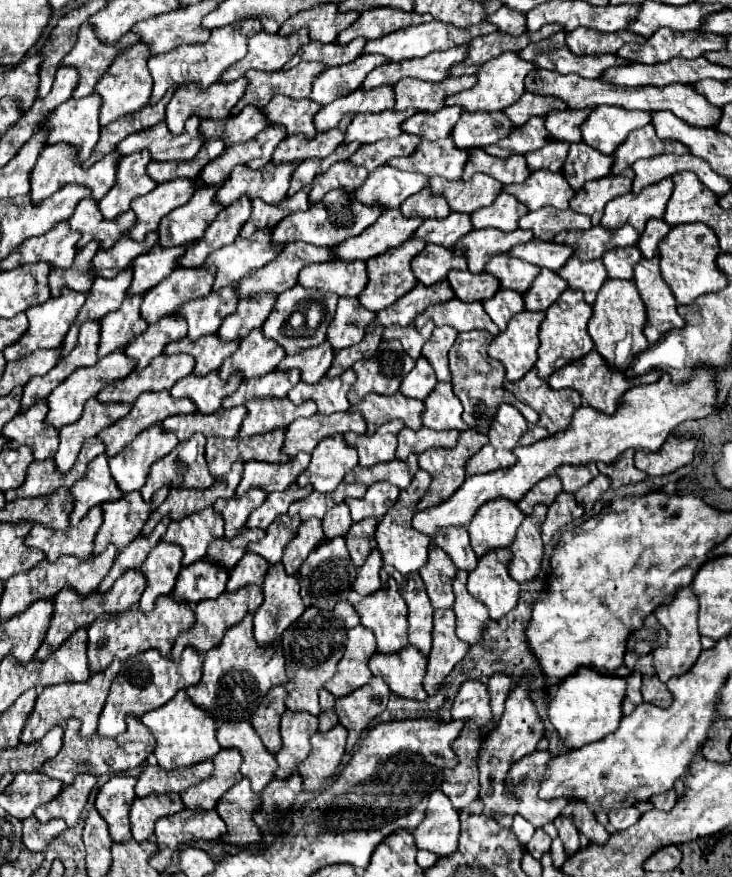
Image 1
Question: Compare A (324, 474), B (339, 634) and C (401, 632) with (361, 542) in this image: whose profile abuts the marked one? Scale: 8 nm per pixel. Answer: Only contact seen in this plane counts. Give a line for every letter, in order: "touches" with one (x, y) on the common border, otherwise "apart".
A: apart
B: apart
C: apart

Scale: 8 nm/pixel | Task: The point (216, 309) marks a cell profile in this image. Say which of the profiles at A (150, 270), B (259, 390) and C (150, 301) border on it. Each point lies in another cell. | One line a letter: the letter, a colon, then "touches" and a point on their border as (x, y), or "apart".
A: apart
B: apart
C: touches (190, 300)

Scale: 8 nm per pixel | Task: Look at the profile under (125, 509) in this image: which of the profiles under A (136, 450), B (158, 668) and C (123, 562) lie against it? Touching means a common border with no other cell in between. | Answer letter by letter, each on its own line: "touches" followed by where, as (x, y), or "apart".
A: touches (129, 493)
B: apart
C: touches (128, 544)

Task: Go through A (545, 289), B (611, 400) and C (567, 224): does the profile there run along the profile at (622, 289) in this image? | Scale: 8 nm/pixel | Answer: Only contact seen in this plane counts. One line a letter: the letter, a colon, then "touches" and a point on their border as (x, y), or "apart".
A: apart
B: touches (606, 363)
C: apart

